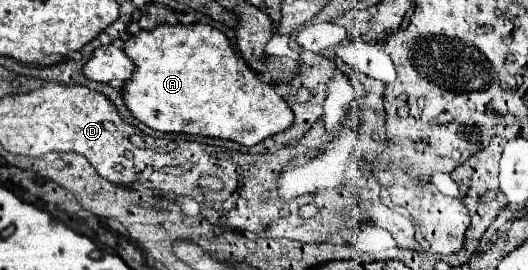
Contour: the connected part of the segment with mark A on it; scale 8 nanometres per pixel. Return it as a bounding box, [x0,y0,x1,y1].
[123,23,293,145]

